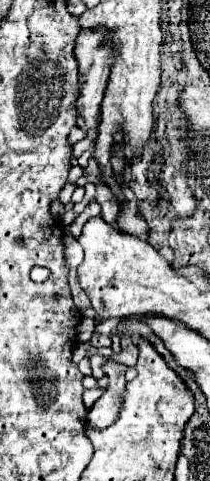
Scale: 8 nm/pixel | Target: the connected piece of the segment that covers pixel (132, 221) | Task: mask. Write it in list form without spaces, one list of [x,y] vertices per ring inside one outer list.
[[[123,186],[123,194],[125,194],[125,206],[121,208],[121,214],[119,214],[119,228],[121,232],[127,232],[127,234],[135,234],[139,238],[147,238],[147,224],[143,222],[139,210],[137,210],[137,202],[135,202],[135,196],[129,188]]]

